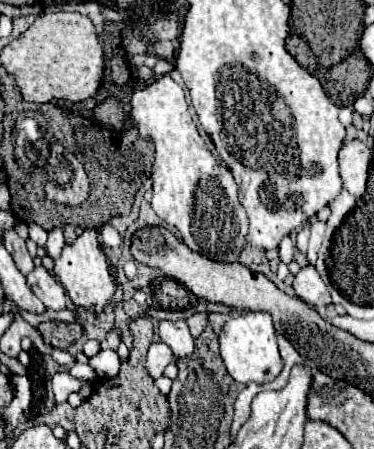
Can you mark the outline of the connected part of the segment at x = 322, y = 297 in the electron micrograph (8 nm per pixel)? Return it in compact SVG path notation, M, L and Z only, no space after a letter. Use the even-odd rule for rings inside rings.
M313 265L301 267L301 271L293 279L293 289L297 291L297 297L301 297L311 307L321 309L331 303L331 293L327 291L327 285Z

